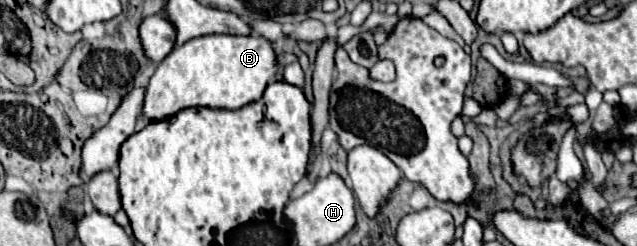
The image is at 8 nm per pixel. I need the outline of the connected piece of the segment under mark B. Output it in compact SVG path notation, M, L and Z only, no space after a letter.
M209 34L193 38L183 46L177 46L155 68L145 92L143 118L147 122L163 122L179 110L195 106L215 110L243 108L263 96L265 86L271 82L275 72L275 50L263 36Z

